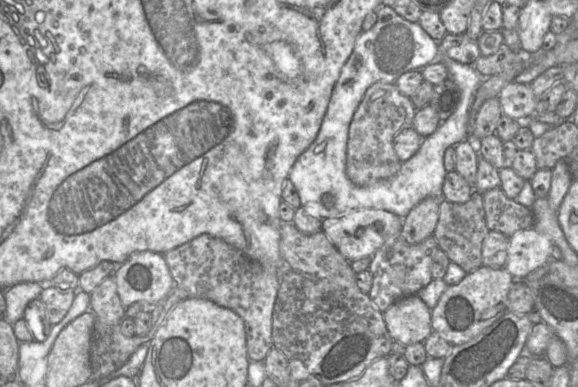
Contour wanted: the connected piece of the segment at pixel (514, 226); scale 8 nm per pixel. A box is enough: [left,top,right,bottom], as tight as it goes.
[482,187,535,237]

